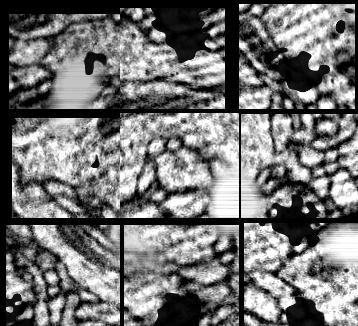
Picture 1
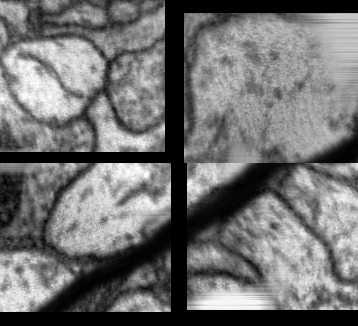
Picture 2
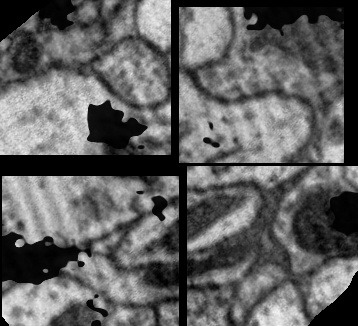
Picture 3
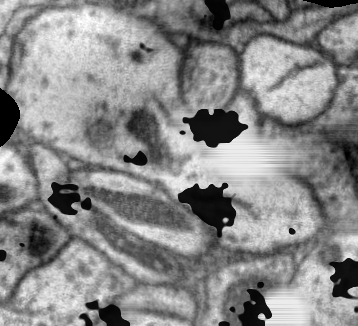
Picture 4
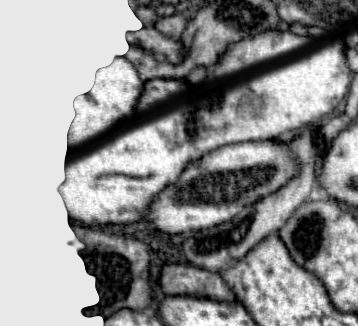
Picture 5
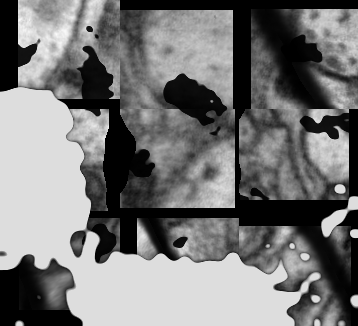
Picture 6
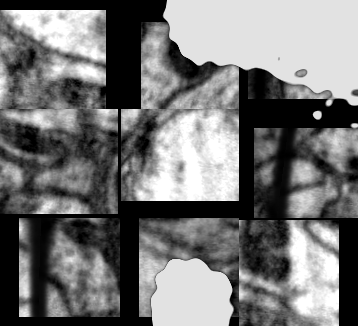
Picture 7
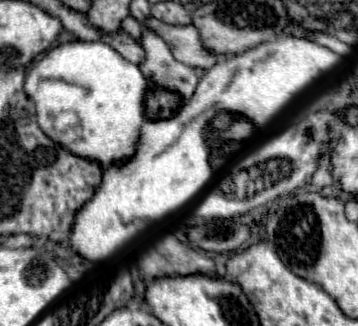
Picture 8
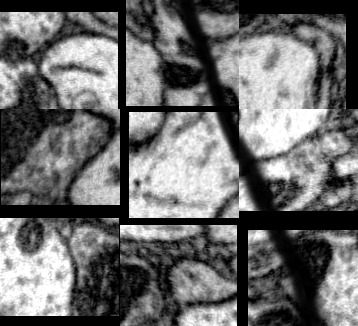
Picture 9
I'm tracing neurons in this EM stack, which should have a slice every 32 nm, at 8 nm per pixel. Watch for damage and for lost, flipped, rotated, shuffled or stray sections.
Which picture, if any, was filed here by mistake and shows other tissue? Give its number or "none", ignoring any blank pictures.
1

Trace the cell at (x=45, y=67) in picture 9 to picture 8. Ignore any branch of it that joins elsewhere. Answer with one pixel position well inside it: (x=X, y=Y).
(x=94, y=106)

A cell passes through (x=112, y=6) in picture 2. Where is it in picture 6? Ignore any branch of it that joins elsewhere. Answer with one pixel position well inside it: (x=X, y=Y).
(x=150, y=114)

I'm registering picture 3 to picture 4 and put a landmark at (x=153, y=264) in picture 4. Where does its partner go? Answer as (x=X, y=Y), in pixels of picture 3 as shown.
(x=228, y=261)

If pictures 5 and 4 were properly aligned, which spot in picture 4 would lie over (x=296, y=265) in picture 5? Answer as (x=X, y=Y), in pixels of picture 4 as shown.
(x=49, y=264)

